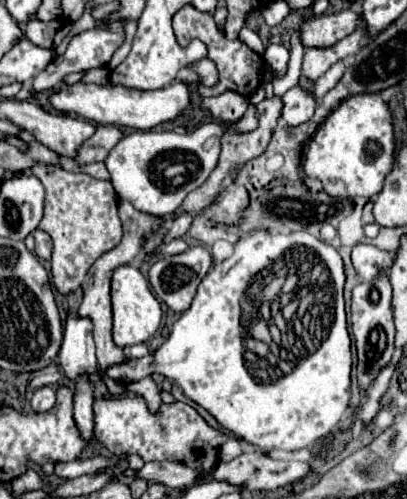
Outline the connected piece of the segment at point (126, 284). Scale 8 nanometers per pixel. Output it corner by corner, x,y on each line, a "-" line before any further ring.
133,266
117,268
113,272
111,298
113,298
113,342
119,348
149,342
149,338
155,334
155,330
161,324
161,304
151,294
145,276

